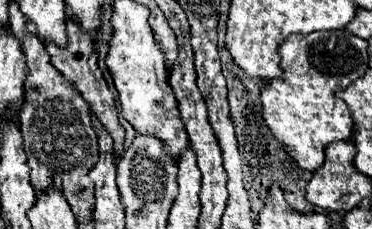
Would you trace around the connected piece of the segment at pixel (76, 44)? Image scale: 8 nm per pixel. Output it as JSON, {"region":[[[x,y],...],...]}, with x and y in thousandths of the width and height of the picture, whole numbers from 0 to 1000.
{"region":[[[196,87],[180,105],[180,166],[185,192],[180,210],[148,210],[148,192],[121,192],[126,227],[137,245],[137,279],[180,341],[196,358],[196,384],[223,419],[223,437],[245,463],[245,489],[266,515],[266,533],[282,550],[282,568],[304,594],[304,672],[309,672],[309,707],[320,707],[331,690],[331,620],[336,620],[336,559],[320,541],[315,515],[315,480],[309,480],[309,437],[304,410],[277,341],[277,314],[261,288],[261,227],[250,210],[250,175],[239,140],[223,140]]]}

